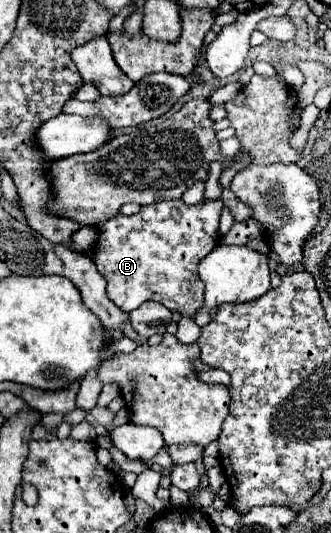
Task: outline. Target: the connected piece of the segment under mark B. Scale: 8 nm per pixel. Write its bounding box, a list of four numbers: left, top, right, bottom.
[92,200,222,316]

